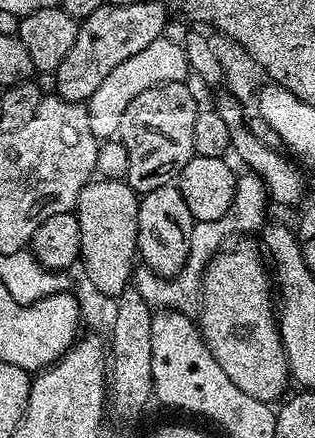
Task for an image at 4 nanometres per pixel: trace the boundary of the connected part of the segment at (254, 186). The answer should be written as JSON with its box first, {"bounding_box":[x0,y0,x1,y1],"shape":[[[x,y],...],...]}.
{"bounding_box":[132,173,269,316],"shape":[[[254,173],[242,174],[235,182],[233,201],[226,210],[225,217],[217,221],[195,222],[190,237],[190,252],[187,254],[185,265],[178,274],[162,277],[151,273],[145,266],[138,266],[132,274],[132,284],[153,309],[166,309],[184,312],[194,316],[201,307],[202,276],[208,261],[223,249],[232,239],[245,237],[247,233],[260,232],[266,224],[267,203],[269,194],[267,186],[259,175]]]}

